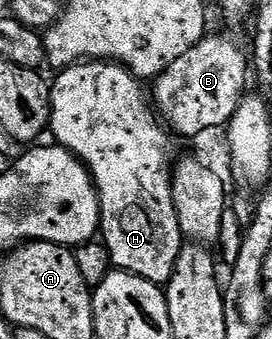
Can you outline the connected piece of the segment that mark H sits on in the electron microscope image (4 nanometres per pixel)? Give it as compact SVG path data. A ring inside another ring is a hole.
M84 61L62 68L56 75L59 76L55 83L53 79L50 84L49 135L91 173L91 181L99 194L98 234L101 239L103 235L103 247L111 258L110 266L147 279L150 283L166 284L174 263L173 250L167 244L167 227L163 224L163 202L166 204L169 199L169 168L173 163L172 136L149 110L144 84L118 63Z

